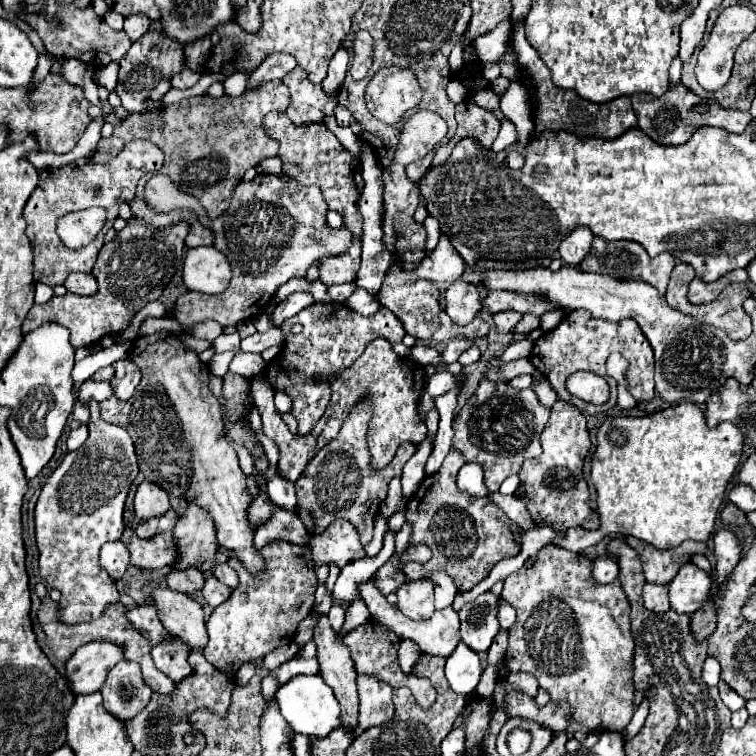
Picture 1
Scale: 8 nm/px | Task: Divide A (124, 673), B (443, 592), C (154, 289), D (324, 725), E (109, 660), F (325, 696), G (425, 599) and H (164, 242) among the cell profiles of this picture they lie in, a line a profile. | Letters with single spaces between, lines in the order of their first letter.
A
B
C H
D F
E
G

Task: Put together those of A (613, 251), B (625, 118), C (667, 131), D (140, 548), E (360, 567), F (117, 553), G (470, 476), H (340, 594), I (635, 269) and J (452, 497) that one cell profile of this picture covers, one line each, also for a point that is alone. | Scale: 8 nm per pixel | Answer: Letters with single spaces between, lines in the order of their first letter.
A I
B
C
D
E H
F
G
J

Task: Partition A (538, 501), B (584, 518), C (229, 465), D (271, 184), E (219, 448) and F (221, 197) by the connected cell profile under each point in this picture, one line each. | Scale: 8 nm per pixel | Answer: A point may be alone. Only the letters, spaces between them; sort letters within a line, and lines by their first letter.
A B
C E
D
F

